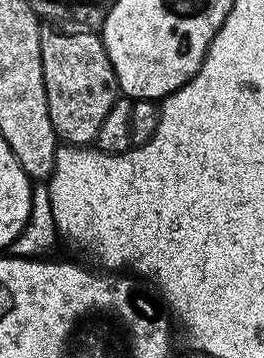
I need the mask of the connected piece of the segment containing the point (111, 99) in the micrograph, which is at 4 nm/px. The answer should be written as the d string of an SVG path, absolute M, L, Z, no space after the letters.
M57 30L43 31L40 38L40 54L42 55L42 77L44 90L48 94L48 114L59 141L70 146L93 145L104 126L104 118L108 118L108 110L120 99L118 79L114 73L112 62L108 58L106 48L102 45L102 37L90 33L62 33Z

